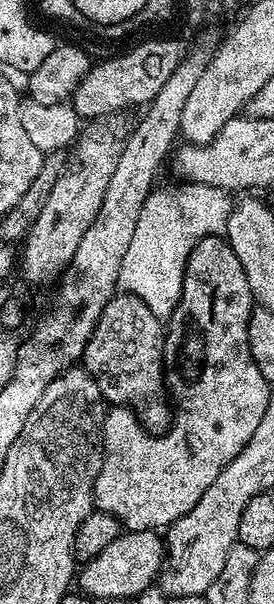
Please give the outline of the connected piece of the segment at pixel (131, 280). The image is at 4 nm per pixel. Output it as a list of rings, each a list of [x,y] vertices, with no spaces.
[[[189,182],[181,186],[158,186],[151,191],[144,210],[140,210],[140,222],[136,222],[136,234],[132,234],[124,262],[120,262],[118,288],[140,298],[159,318],[170,317],[180,302],[188,254],[192,254],[196,242],[206,236],[223,235],[236,203],[235,197],[224,188]]]

